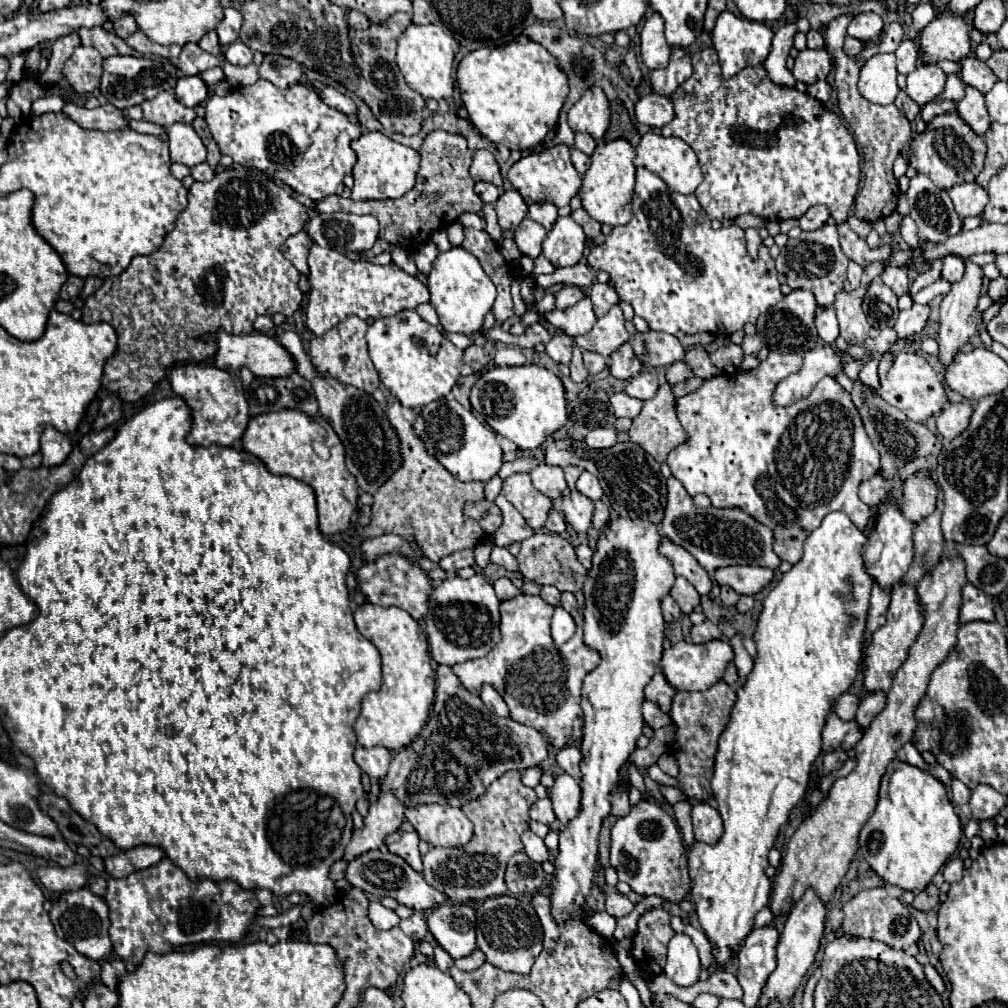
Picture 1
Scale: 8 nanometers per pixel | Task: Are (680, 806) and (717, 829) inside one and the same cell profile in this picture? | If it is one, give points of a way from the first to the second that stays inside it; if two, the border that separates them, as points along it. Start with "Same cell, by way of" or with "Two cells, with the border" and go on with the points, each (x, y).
Two cells, with the border (693, 803), (691, 817), (692, 828), (696, 840)

